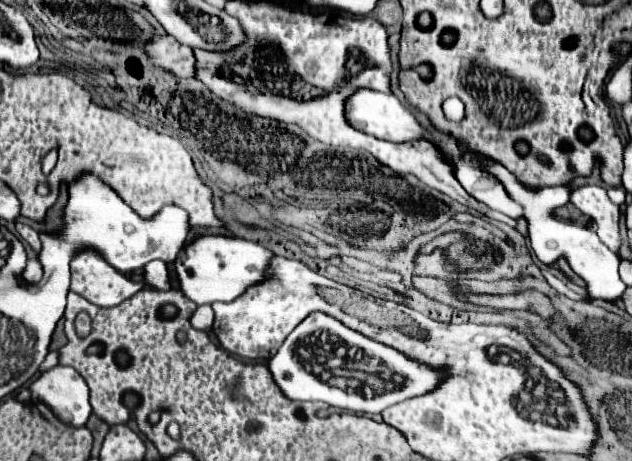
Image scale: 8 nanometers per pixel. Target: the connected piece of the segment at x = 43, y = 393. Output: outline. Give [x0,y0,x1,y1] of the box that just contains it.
[31,366,91,426]

